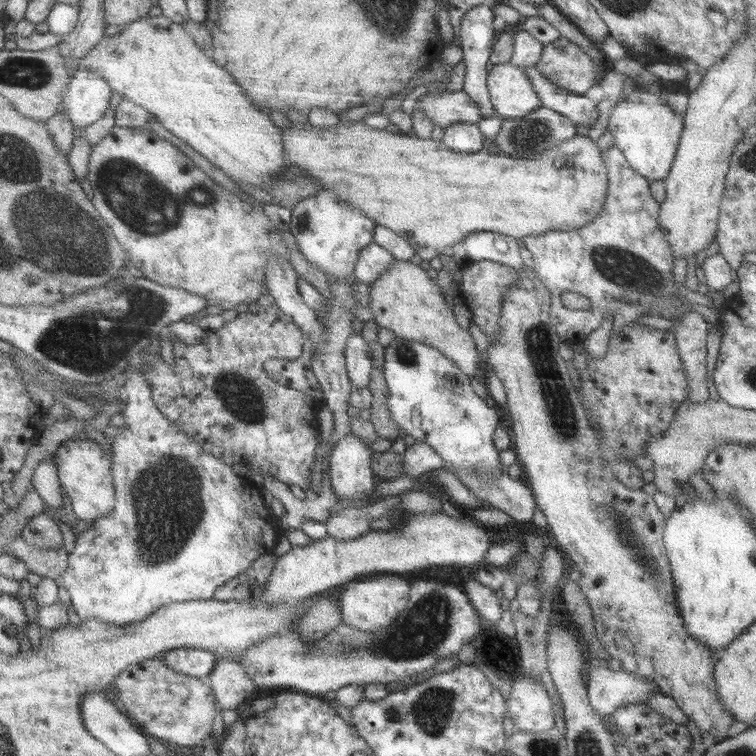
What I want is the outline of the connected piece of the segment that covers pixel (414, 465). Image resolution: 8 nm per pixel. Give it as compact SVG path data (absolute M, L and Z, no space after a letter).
M417 441L409 447L403 459L407 468L405 474L411 478L419 478L445 466L445 460L424 441Z

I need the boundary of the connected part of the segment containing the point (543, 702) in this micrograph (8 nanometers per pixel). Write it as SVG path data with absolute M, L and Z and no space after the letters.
M522 675L511 682L507 712L515 728L526 732L542 732L555 726L555 712L546 688L537 680Z

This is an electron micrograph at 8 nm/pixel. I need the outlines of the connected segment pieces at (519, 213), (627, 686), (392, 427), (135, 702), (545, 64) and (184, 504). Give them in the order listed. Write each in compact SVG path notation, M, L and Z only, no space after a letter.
M342 121L338 126L326 130L318 128L314 124L294 124L290 128L284 128L285 150L287 150L287 160L291 162L290 166L299 166L304 172L309 172L325 190L331 190L335 198L341 198L360 212L367 214L370 218L378 221L379 225L387 226L407 238L412 244L418 247L418 252L423 260L431 261L435 257L447 251L449 252L454 245L458 245L464 237L470 233L477 232L499 232L506 236L513 236L515 239L524 238L532 235L539 235L546 230L572 230L572 228L583 227L588 224L602 209L606 200L608 181L607 164L602 158L600 148L596 142L592 142L588 135L574 135L570 140L559 144L554 150L547 150L544 154L536 158L512 158L502 152L492 154L487 151L478 151L477 153L465 153L453 151L443 140L423 139L417 136L409 136L408 133L394 133L390 130L379 129L370 126L362 121L350 122Z
M600 665L595 669L587 671L587 695L592 708L602 716L611 715L619 706L627 705L628 703L644 702L650 695L658 693L658 686L653 682L649 682L643 676L628 674L625 670L618 671L610 670L604 665Z
M376 367L373 374L371 389L374 390L373 424L380 437L396 441L402 436L403 426L394 418L390 410L390 385L386 376L386 369Z
M151 658L127 668L117 678L123 705L138 726L150 737L165 740L180 746L204 745L212 732L216 720L216 696L208 679L193 677L168 666L165 659Z
M562 36L543 46L537 68L550 82L577 95L583 95L593 85L594 79L602 76L602 70L596 66L586 51Z
M129 364L124 373L127 375L126 390L124 391L128 395L128 406L126 406L124 412L127 426L121 428L121 432L115 436L113 443L115 481L119 501L117 502L115 512L105 518L94 521L92 527L78 535L76 550L70 557L71 569L60 580L63 591L70 592L73 605L84 621L99 618L104 622L122 627L144 622L166 605L216 599L219 587L227 585L234 578L250 570L251 566L256 564L260 557L263 557L265 554L274 554L276 546L282 534L284 534L282 529L280 529L280 525L278 525L280 517L273 513L270 507L270 500L264 495L265 489L255 484L249 477L236 474L236 470L232 468L232 465L224 462L222 458L218 458L215 454L208 454L208 451L202 448L202 445L196 438L192 438L179 424L172 422L172 420L166 417L160 411L154 399L151 382L136 365Z

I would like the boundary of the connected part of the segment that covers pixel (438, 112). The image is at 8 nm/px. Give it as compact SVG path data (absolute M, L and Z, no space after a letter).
M457 90L457 91L444 91L444 92L433 92L426 93L426 95L421 96L418 100L423 106L424 114L436 125L446 128L454 123L476 123L481 119L482 110L475 103L474 99L468 96L467 91Z

